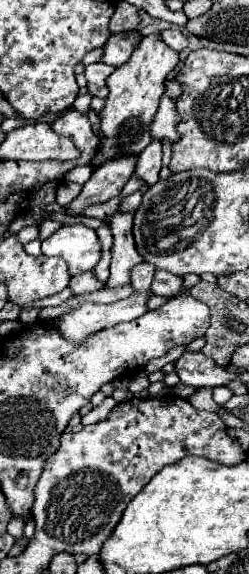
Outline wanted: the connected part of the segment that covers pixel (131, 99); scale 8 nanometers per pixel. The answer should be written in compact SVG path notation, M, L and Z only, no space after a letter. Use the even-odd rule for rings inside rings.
M159 34L145 36L141 44L133 50L131 58L119 66L109 78L109 96L105 100L105 108L99 114L101 118L101 130L105 134L105 140L101 142L97 156L93 158L91 166L97 168L103 162L121 156L121 154L141 154L143 148L151 142L149 140L149 122L153 120L153 114L157 112L159 98L165 90L167 74L179 64L179 52L171 50Z

